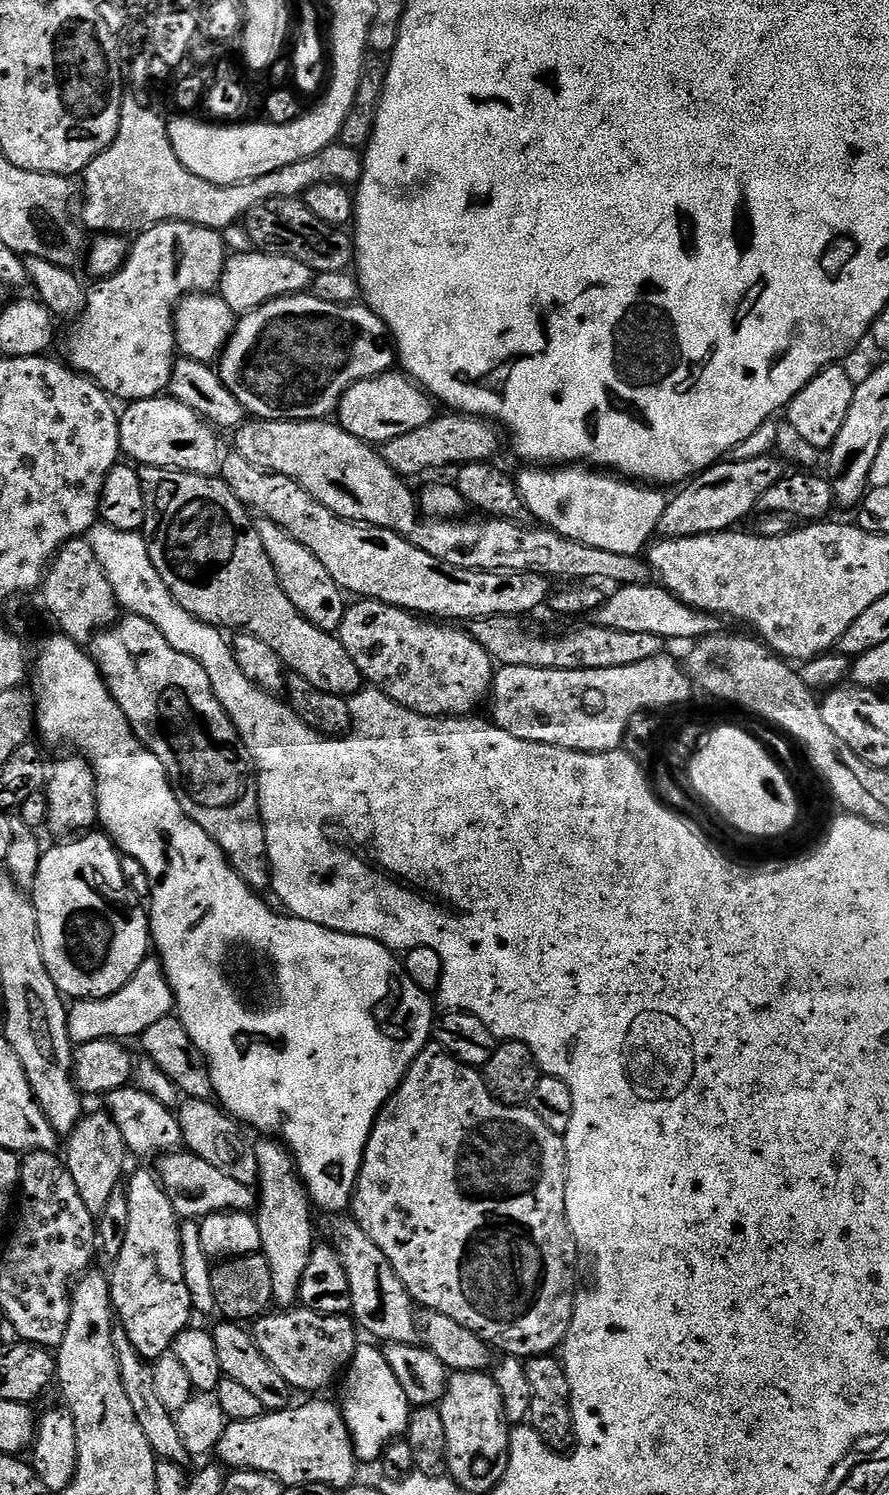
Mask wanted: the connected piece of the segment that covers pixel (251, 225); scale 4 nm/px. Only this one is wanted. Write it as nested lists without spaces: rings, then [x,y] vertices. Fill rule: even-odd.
[[[275,196],[251,208],[242,221],[248,231],[253,249],[278,254],[286,258],[298,258],[312,273],[326,271],[347,272],[354,264],[354,240],[347,231],[314,218],[304,205],[303,199],[290,196]]]

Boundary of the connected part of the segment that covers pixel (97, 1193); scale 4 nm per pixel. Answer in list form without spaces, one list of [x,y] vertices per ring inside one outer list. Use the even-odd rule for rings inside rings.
[[[89,1111],[78,1122],[72,1135],[67,1137],[66,1144],[68,1144],[66,1163],[74,1178],[74,1186],[78,1186],[78,1198],[82,1198],[82,1202],[86,1202],[86,1210],[90,1210],[90,1214],[98,1218],[102,1210],[106,1210],[110,1194],[114,1194],[114,1190],[121,1187],[122,1177],[125,1175],[126,1145],[122,1138],[122,1130],[118,1130],[114,1118],[109,1116],[107,1111]]]

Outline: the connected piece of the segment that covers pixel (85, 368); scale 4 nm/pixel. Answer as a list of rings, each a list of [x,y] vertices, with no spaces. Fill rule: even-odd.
[[[177,220],[155,224],[139,233],[131,241],[123,266],[112,276],[97,279],[96,285],[87,289],[86,303],[68,336],[68,367],[96,381],[117,401],[131,402],[161,395],[168,387],[172,365],[178,356],[172,325],[176,305],[183,296],[193,292],[211,293],[219,289],[226,259],[224,240],[220,236],[223,235],[217,229]]]

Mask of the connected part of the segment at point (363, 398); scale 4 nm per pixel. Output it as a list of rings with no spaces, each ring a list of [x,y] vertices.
[[[389,370],[383,376],[371,376],[368,380],[359,380],[351,384],[342,394],[338,409],[338,423],[346,430],[346,434],[354,434],[354,438],[364,440],[373,446],[382,446],[390,442],[390,438],[398,438],[398,434],[410,434],[410,430],[418,430],[418,426],[426,426],[437,415],[438,408],[431,396],[403,370]]]

